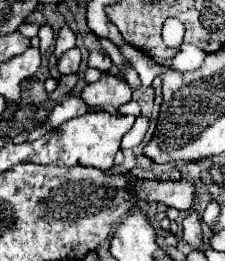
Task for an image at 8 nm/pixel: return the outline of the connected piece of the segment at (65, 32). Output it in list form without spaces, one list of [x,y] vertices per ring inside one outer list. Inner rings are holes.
[[[62,26],[56,36],[56,60],[60,60],[60,56],[74,46],[76,46],[76,34],[70,30],[70,26]]]

